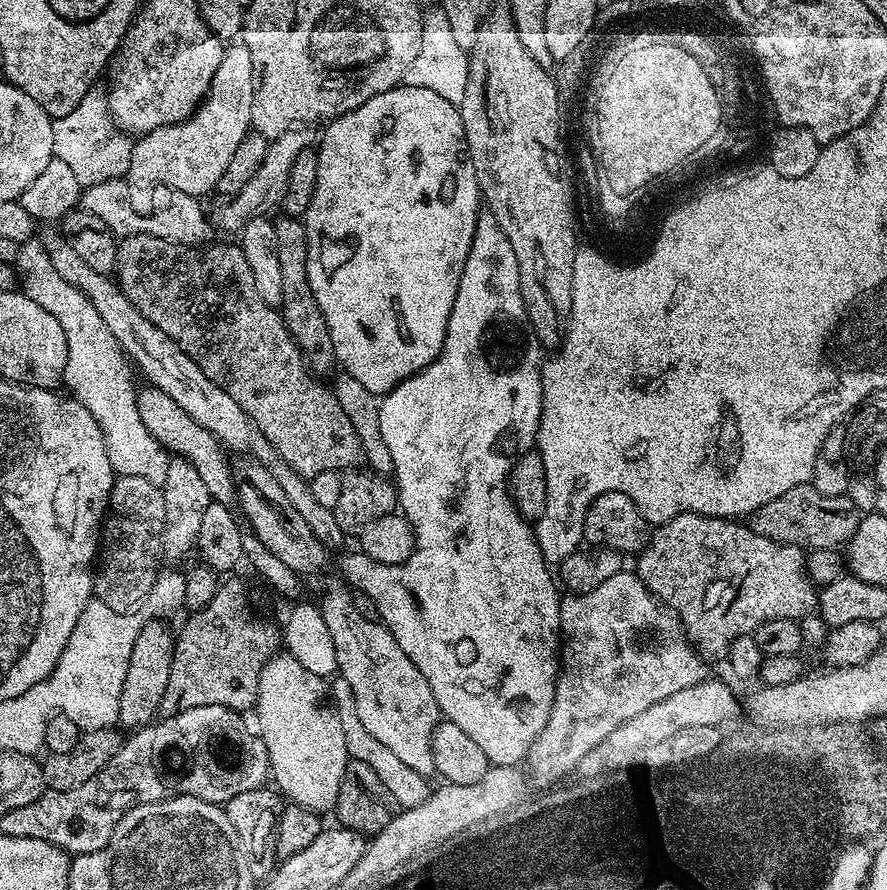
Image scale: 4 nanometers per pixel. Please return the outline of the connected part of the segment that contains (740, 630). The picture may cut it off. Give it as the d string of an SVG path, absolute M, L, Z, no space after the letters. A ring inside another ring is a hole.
M683 512L651 533L637 560L636 575L675 613L704 658L727 653L738 637L755 633L762 622L800 622L818 608L817 585L805 571L805 549L775 544L751 526L728 518Z

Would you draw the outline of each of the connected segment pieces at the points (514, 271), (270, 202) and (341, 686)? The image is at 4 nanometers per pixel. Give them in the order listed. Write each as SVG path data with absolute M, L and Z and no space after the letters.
M481 211L474 230L474 242L470 246L470 254L466 258L462 278L458 282L454 310L450 314L446 338L438 358L421 372L415 372L398 387L392 388L379 401L382 438L386 438L386 446L390 446L398 508L412 523L412 533L416 535L416 548L410 554L410 558L406 558L406 562L401 564L374 562L359 550L353 550L349 556L344 556L340 560L340 572L344 575L341 576L343 583L357 592L368 594L373 599L375 615L379 617L384 627L390 630L390 634L394 634L398 646L406 650L406 658L410 658L410 662L414 662L414 666L422 670L422 678L430 682L430 690L434 690L434 698L440 707L441 717L454 722L454 726L458 726L461 730L466 730L466 734L470 734L470 739L482 750L482 754L486 754L489 765L492 766L516 766L519 760L521 763L527 757L528 747L536 741L538 734L548 724L550 710L554 706L556 677L562 663L560 630L562 596L561 593L556 593L557 581L554 579L553 569L540 553L533 525L520 515L510 491L512 467L524 453L533 451L540 434L540 415L544 397L540 385L542 371L540 355L542 355L540 340L528 321L522 298L518 278L518 258L514 258L514 246L510 246L510 238L506 238L502 226L498 226L491 212Z
M308 126L291 128L286 130L286 134L269 143L266 158L262 158L262 166L258 166L258 174L235 196L220 202L224 204L218 205L216 209L211 209L210 219L219 231L221 228L224 232L239 233L240 229L246 226L246 222L250 222L250 218L268 216L283 205L286 186L290 186L290 170L294 170L294 162L297 161L298 154L302 154L302 150L313 147L312 130Z
M343 678L333 679L330 684L330 696L334 701L336 712L340 715L342 734L346 734L349 757L358 762L366 762L366 766L370 766L370 770L374 770L374 774L382 778L382 786L386 786L386 790L394 794L397 805L413 808L421 804L428 797L429 781L422 774L418 774L418 770L412 770L410 766L406 766L406 762L402 762L389 747L378 742L378 738L374 738L374 734L370 734L366 726L362 726L362 718L358 718L354 694L350 690L350 682L346 682Z

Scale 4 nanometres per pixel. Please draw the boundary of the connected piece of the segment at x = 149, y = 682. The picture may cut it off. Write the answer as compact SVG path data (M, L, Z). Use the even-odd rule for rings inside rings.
M156 620L149 624L148 621L141 623L140 633L134 638L134 650L130 650L126 682L122 682L122 694L118 702L118 724L121 729L144 728L157 719L160 703L166 694L166 682L170 682L175 645L174 632L166 625Z

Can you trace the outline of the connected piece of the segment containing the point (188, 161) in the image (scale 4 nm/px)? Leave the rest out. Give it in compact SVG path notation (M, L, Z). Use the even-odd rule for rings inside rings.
M243 42L233 43L225 51L212 87L192 119L143 133L133 143L127 179L136 185L160 184L164 188L177 188L197 198L204 198L211 188L213 191L219 185L230 158L234 158L238 142L242 142L252 128L257 75L248 47Z

